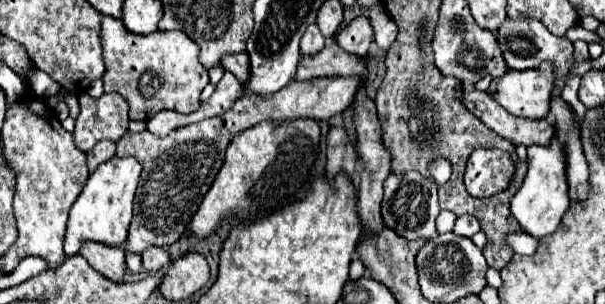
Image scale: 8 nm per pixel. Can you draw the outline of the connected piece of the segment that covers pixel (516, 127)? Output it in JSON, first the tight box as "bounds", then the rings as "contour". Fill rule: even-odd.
{"bounds":[463,92,555,146],"contour":[[[465,92],[463,104],[481,118],[483,124],[487,124],[491,130],[495,130],[499,136],[511,140],[515,146],[547,146],[551,144],[551,138],[555,136],[555,128],[547,120],[529,120],[519,118],[509,112],[505,112],[487,92]]]}

